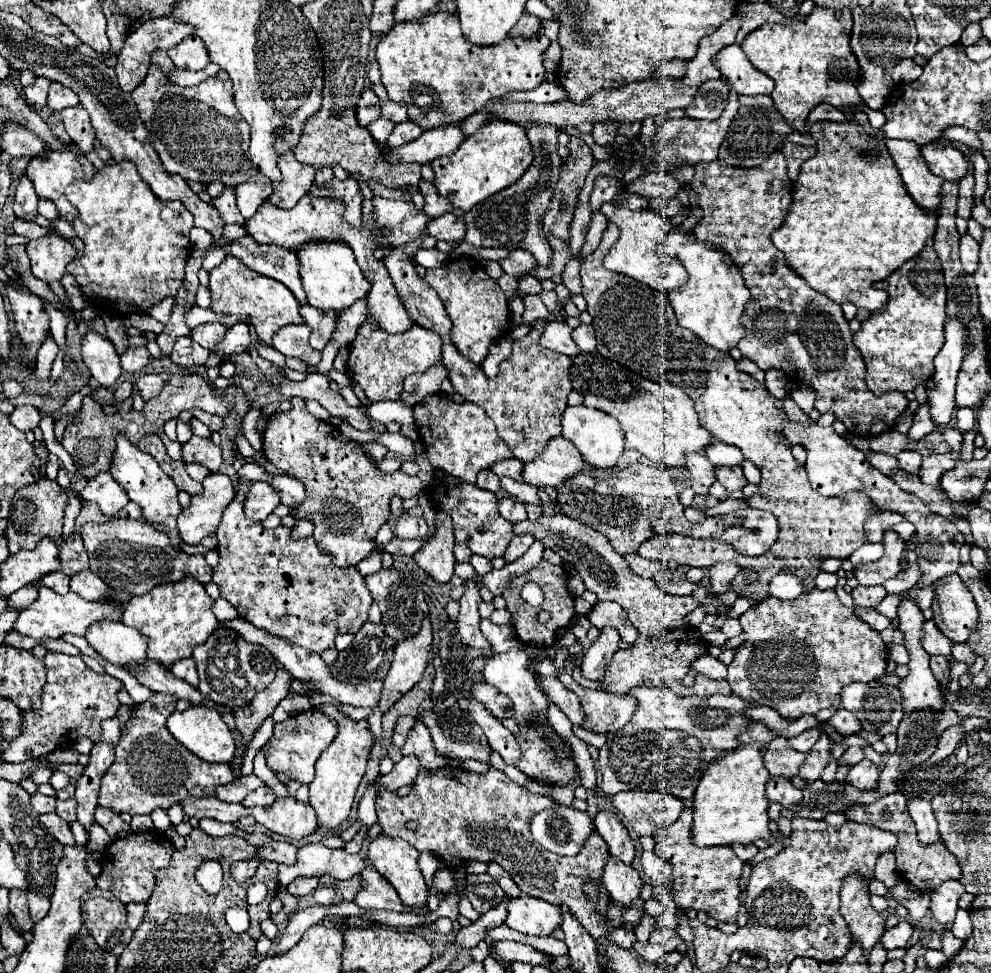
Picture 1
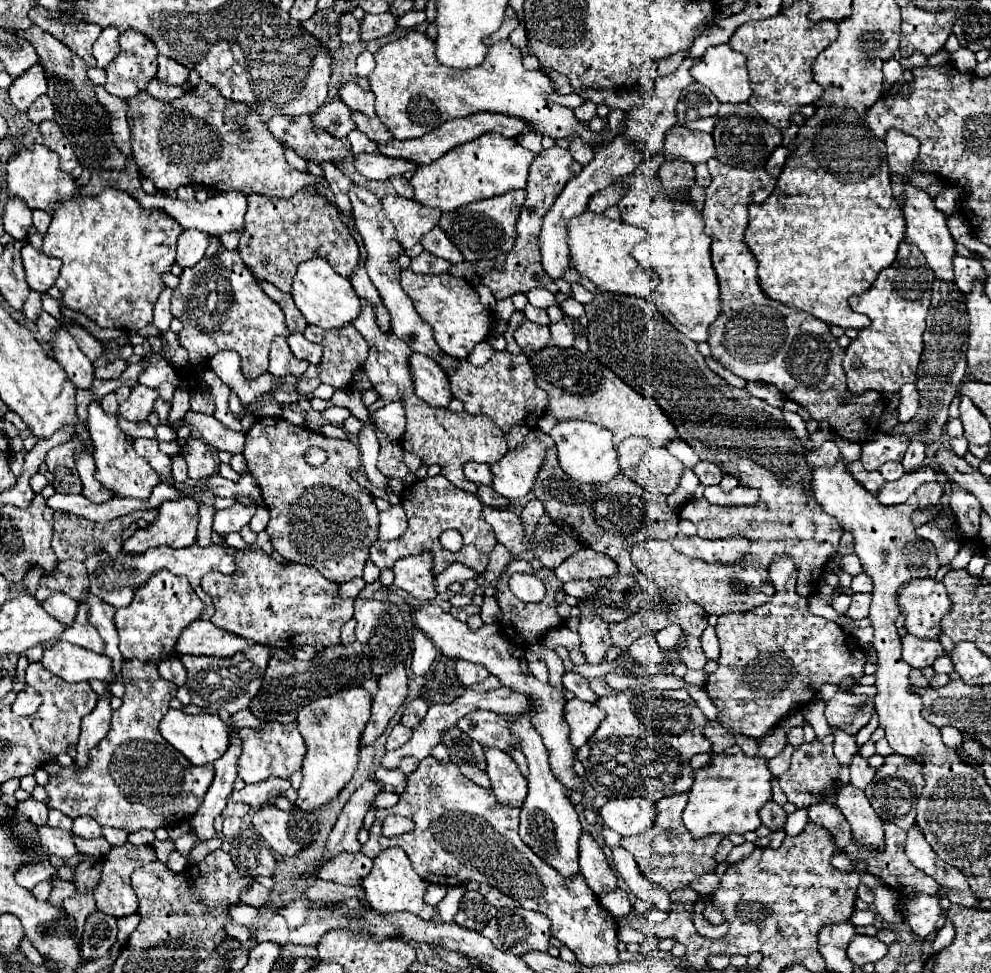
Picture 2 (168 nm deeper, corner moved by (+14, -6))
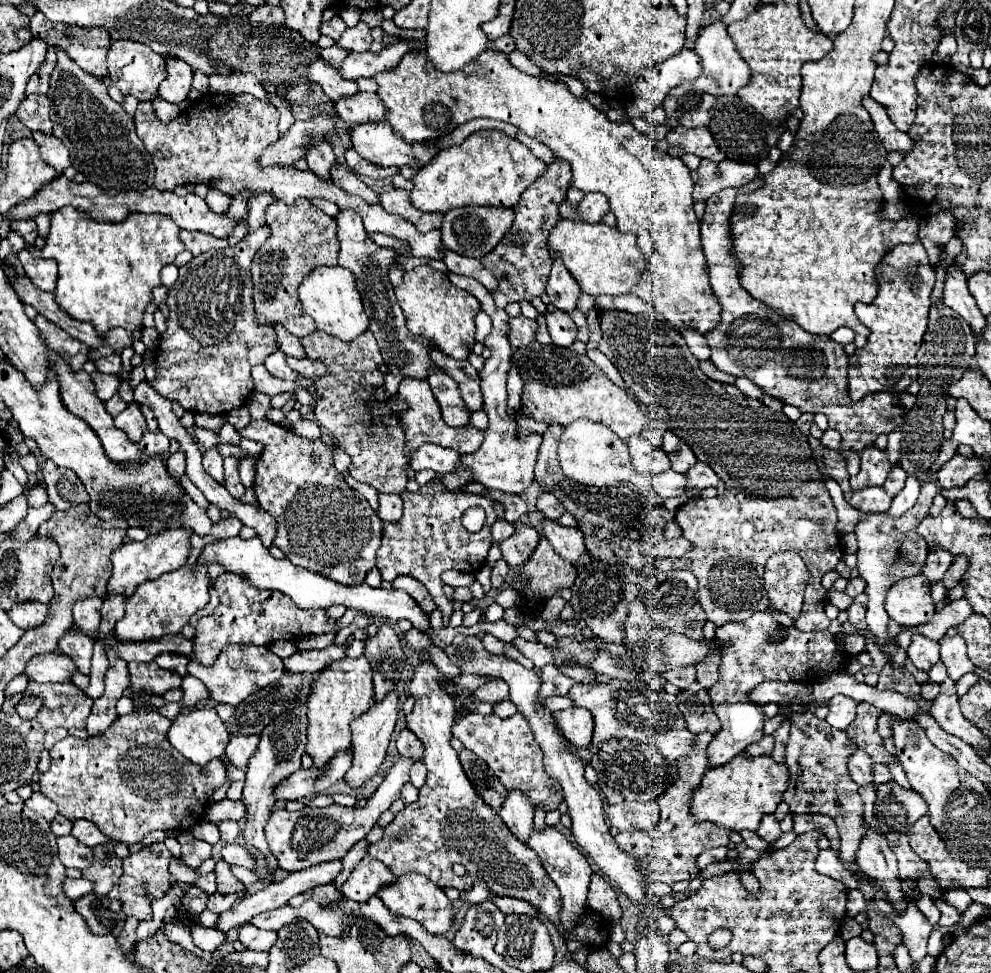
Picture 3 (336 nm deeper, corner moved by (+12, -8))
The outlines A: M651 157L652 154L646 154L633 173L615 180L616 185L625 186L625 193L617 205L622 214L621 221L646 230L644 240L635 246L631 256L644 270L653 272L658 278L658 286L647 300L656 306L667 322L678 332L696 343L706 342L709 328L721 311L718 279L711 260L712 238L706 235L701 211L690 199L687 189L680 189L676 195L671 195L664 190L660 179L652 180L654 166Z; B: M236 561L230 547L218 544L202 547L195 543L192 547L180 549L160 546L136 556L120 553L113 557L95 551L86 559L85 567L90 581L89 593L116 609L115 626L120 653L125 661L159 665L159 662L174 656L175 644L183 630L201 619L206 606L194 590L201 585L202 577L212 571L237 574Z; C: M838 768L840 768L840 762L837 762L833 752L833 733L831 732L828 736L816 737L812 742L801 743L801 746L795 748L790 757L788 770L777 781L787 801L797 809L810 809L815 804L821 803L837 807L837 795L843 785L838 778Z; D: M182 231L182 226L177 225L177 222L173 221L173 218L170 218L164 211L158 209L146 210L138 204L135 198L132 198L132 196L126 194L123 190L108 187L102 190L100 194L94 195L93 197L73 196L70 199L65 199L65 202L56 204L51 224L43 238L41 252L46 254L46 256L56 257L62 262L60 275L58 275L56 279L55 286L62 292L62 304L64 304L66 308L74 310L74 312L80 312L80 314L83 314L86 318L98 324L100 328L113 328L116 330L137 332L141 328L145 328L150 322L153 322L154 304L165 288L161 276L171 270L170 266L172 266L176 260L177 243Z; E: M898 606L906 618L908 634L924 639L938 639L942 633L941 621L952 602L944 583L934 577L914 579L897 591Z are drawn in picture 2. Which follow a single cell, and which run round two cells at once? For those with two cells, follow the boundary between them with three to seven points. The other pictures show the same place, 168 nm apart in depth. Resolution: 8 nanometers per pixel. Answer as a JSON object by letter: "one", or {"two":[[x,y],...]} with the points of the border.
{"A":"one","B":{"two":[[194,588],[183,575],[161,568],[133,592],[129,603],[116,609]]},"C":"one","D":"one","E":"one"}

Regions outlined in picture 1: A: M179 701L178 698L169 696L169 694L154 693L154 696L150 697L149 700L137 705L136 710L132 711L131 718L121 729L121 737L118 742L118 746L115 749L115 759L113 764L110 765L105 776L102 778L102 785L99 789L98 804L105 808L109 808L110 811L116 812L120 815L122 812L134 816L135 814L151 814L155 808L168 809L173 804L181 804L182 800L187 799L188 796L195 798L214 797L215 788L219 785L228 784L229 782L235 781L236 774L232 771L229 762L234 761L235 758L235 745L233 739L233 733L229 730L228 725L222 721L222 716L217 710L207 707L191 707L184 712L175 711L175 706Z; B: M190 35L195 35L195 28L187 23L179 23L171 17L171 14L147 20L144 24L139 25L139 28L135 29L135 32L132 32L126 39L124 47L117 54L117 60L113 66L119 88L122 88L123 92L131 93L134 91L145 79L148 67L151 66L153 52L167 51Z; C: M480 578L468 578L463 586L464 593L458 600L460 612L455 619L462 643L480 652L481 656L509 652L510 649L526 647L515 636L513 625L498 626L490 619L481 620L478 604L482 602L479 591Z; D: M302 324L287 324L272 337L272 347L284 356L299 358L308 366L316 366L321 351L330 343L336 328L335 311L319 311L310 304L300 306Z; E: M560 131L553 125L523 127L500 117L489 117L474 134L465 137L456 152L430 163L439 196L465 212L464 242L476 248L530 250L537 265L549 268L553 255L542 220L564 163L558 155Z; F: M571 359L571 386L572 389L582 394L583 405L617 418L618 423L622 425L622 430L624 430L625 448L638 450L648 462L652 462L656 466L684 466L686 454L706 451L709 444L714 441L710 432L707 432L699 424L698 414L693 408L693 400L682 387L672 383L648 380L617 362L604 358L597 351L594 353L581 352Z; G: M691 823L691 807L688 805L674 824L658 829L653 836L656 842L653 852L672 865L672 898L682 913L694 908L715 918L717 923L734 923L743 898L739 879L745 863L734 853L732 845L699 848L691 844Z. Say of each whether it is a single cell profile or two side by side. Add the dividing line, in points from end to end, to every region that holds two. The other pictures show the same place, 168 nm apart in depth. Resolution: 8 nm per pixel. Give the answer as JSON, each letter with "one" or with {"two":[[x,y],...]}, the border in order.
{"A":{"two":[[174,710],[167,718],[166,726],[169,733],[175,739],[205,761],[228,763]]},"B":"one","C":{"two":[[481,620],[479,622],[479,629],[493,653]]},"D":{"two":[[303,323],[310,329],[308,343],[320,351]]},"E":{"two":[[524,127],[533,154],[529,166],[513,183],[489,195],[465,212]]},"F":"one","G":"one"}

